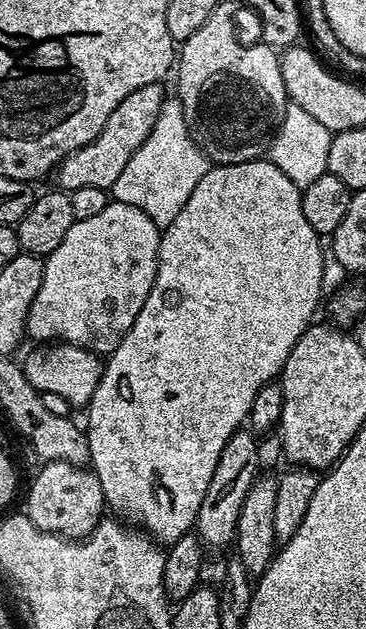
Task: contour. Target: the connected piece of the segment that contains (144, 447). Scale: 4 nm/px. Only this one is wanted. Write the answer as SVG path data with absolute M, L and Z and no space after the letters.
M267 158L208 167L205 178L201 178L201 182L197 182L197 187L193 189L193 194L189 194L189 202L181 206L181 214L177 214L177 218L173 218L173 222L169 222L169 226L162 229L159 237L159 269L153 282L153 290L149 290L149 298L145 298L145 306L141 306L137 322L133 322L125 338L121 338L121 342L106 357L97 390L85 408L85 431L91 455L89 464L101 482L106 507L110 511L112 508L116 517L138 526L160 545L175 544L177 538L188 535L195 528L201 502L205 502L205 490L209 490L209 482L213 482L213 470L217 470L217 462L221 458L221 450L225 450L225 442L229 442L229 438L233 438L233 434L244 427L251 414L253 398L257 398L257 390L278 377L285 366L285 358L289 358L293 346L297 346L305 330L316 319L315 311L319 308L319 299L324 299L325 296L324 245L319 244L319 240L320 233L315 232L305 219L302 191L296 184L289 182L289 178L281 174L281 170L277 170L277 166Z

